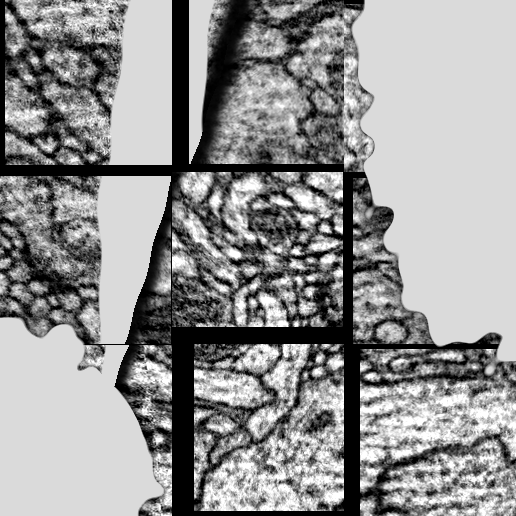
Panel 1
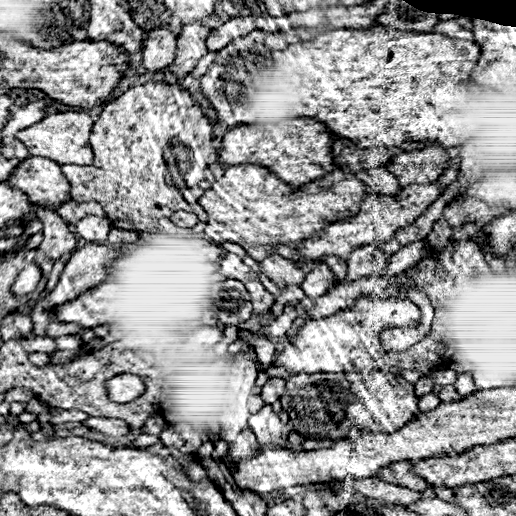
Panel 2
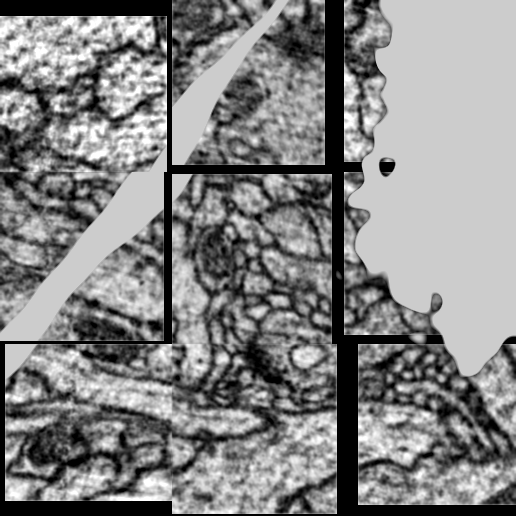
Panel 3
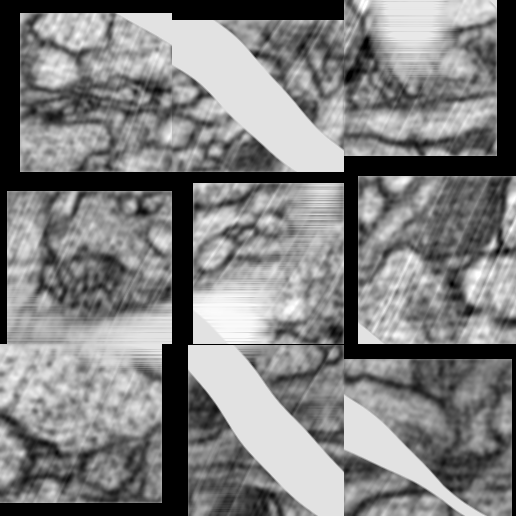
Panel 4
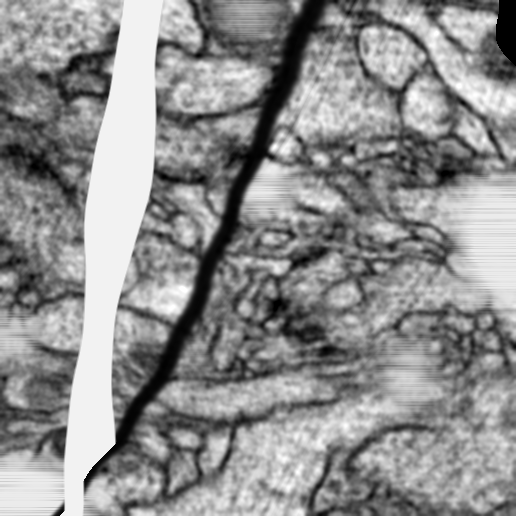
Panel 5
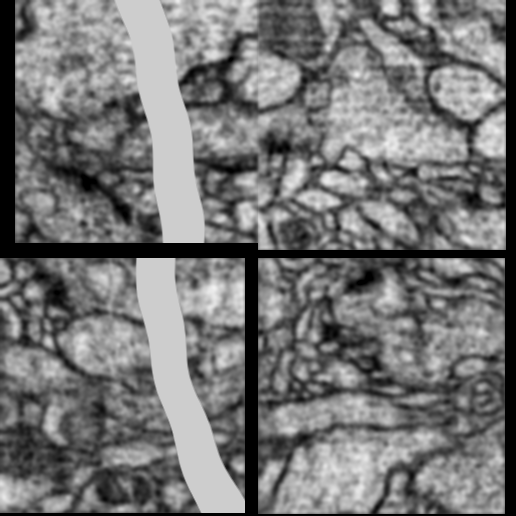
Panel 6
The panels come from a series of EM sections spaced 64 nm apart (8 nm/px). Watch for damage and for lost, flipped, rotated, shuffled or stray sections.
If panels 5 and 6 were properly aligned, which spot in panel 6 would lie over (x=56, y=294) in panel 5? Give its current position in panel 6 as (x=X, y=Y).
(x=82, y=311)

